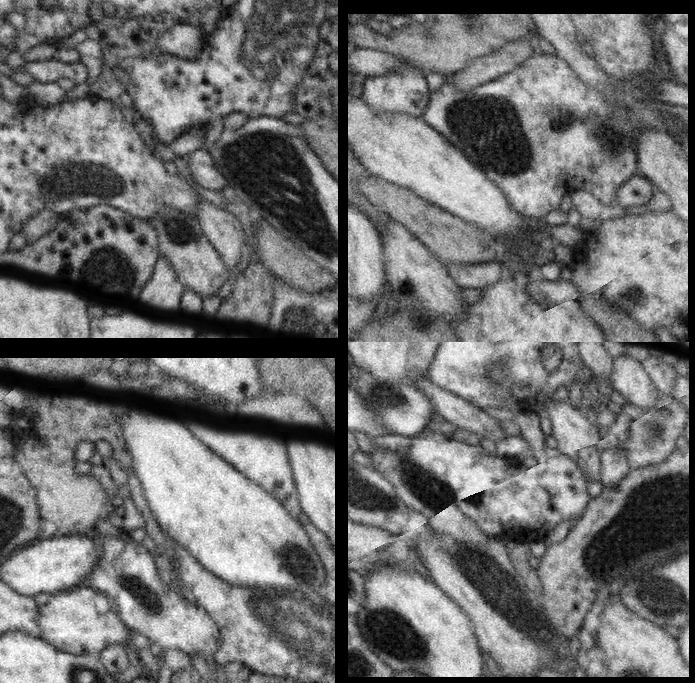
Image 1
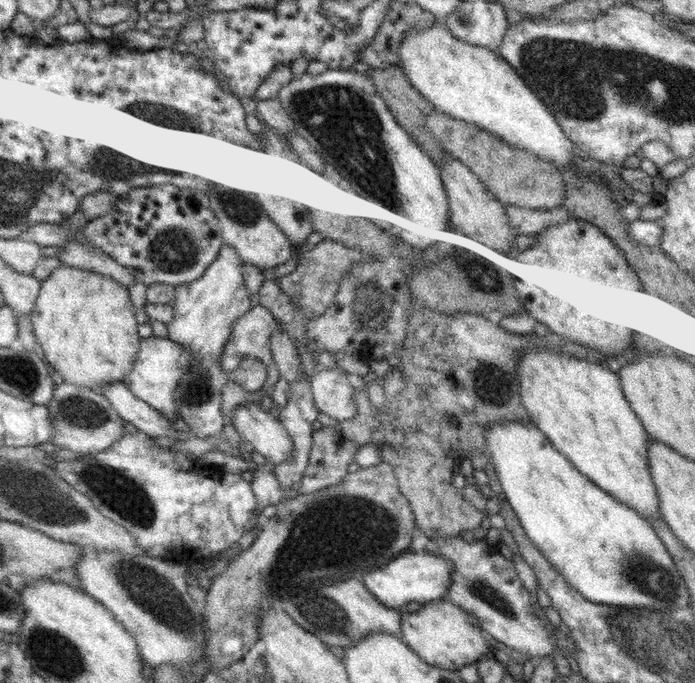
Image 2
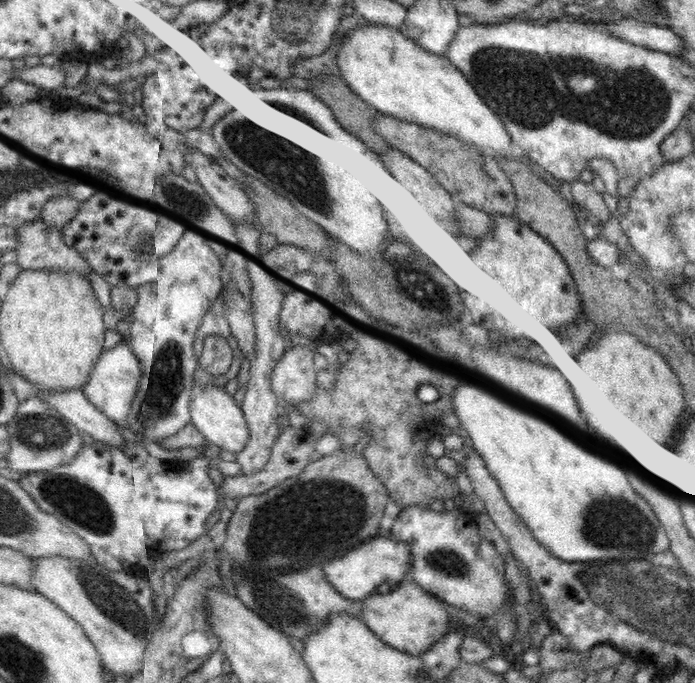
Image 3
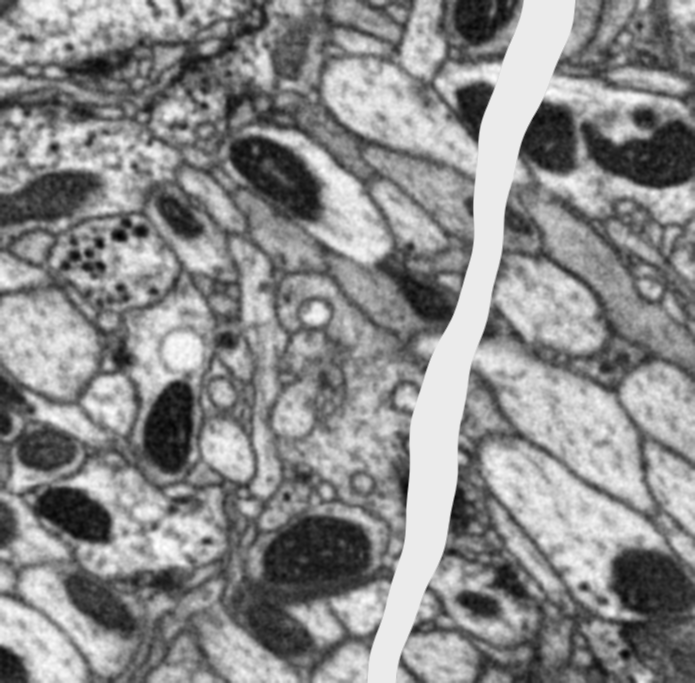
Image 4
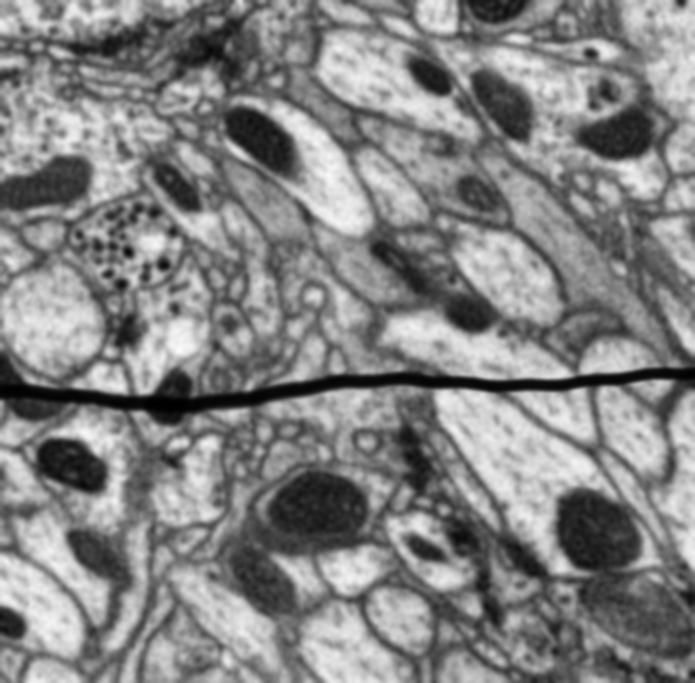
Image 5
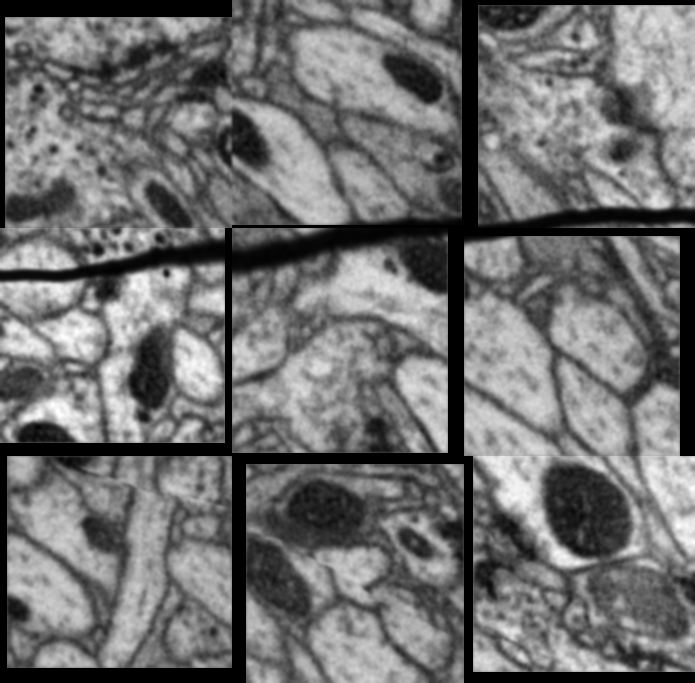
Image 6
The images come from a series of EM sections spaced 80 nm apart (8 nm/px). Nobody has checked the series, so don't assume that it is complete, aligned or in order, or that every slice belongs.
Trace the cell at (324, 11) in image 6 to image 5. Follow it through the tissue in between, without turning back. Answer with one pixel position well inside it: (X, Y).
(341, 12)

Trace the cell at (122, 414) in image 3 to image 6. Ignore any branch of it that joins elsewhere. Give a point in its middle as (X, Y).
(81, 337)

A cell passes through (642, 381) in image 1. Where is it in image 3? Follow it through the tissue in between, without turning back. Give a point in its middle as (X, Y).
(293, 380)

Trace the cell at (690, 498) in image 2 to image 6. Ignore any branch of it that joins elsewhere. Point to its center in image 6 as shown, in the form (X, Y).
(603, 423)

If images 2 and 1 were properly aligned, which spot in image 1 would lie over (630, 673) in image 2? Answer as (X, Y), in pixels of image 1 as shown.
(263, 651)

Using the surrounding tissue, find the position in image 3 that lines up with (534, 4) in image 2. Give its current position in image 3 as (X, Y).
(484, 13)

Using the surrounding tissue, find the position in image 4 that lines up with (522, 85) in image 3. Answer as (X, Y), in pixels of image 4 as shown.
(554, 132)

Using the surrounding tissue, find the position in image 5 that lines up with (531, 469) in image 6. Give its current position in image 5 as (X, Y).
(533, 488)

